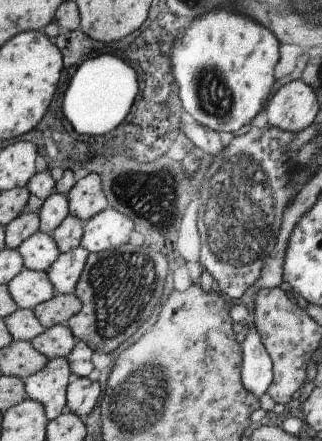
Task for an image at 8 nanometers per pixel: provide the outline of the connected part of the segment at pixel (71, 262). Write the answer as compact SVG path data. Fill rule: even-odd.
M83 247L61 253L46 273L56 294L73 294L89 252Z

